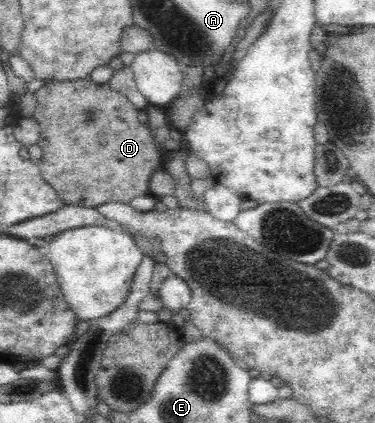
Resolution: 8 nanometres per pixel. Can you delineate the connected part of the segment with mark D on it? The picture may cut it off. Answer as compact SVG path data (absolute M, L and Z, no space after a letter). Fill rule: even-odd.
M80 78L45 82L35 91L35 98L32 117L41 126L37 144L42 148L42 157L38 164L42 177L58 192L65 205L98 208L108 201L129 204L135 197L149 193L149 179L160 165L163 150L154 141L148 125L138 121L139 110L125 95L112 90L108 82L96 83L90 78Z

